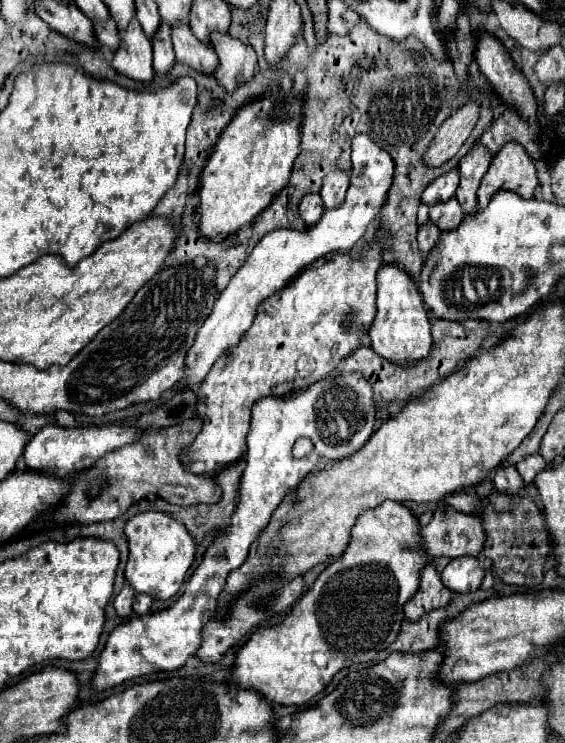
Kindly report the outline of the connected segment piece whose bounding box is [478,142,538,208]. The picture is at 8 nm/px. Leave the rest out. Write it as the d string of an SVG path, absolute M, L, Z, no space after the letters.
M508 142L492 158L492 164L478 188L478 204L486 208L492 196L500 190L510 190L522 198L532 198L538 186L536 170L526 150L518 142Z

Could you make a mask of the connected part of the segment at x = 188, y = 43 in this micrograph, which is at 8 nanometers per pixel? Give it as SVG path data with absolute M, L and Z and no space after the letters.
M176 24L176 28L172 28L172 42L174 42L174 52L178 62L184 62L186 66L194 70L202 70L204 74L210 76L216 74L218 56L214 48L208 44L200 44L200 40L192 36L188 24Z

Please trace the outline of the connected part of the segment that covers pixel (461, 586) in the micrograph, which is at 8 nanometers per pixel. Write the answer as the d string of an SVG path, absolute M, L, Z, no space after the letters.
M460 556L452 558L450 564L442 570L442 584L456 594L468 594L480 588L482 576L484 570L480 568L480 562L476 558Z

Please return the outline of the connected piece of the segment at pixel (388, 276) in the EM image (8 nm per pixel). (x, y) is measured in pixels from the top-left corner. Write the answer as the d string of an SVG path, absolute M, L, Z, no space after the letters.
M384 264L378 270L376 316L368 332L372 338L372 348L386 360L392 360L398 364L410 364L410 362L422 360L430 352L432 336L430 336L428 312L424 308L422 296L414 280L398 264Z

